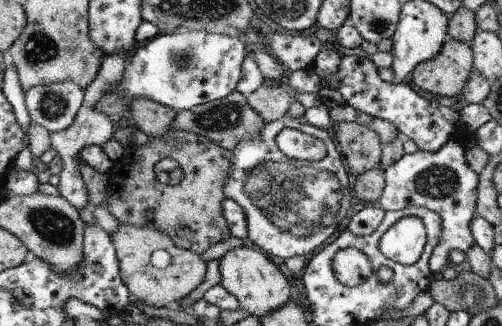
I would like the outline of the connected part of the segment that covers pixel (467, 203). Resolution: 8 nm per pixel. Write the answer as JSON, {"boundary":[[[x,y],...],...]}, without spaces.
{"boundary":[[[458,124],[456,133],[439,151],[419,150],[414,154],[405,154],[397,163],[384,169],[385,187],[378,201],[378,206],[384,212],[396,212],[415,206],[437,212],[441,219],[440,242],[429,260],[430,270],[436,277],[441,276],[442,270],[450,264],[450,251],[457,249],[466,254],[475,245],[470,225],[476,217],[479,175],[466,162],[466,149],[460,141],[465,133],[464,127]]]}

